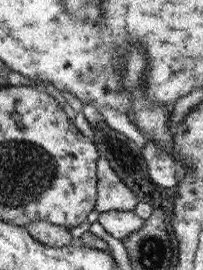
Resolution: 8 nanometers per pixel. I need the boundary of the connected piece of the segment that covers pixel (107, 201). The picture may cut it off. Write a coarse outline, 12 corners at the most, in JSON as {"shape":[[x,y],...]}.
{"shape":[[100,158],[94,211],[129,212],[137,196]]}

